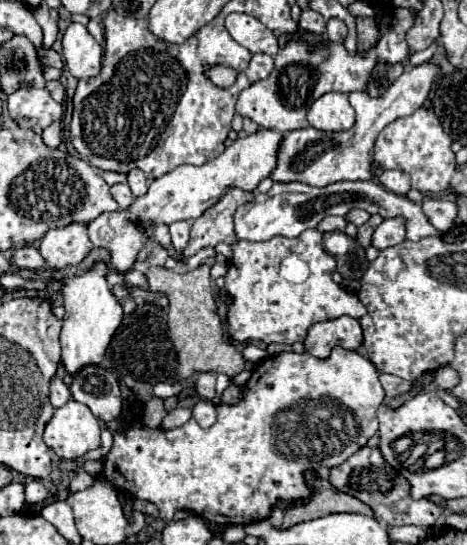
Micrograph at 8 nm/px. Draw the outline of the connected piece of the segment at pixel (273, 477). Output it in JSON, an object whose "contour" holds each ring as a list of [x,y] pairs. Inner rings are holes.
{"contour":[[[335,347],[331,351],[331,357],[327,361],[323,359],[317,359],[317,357],[311,357],[309,353],[281,353],[281,355],[275,355],[275,357],[267,357],[255,371],[253,375],[249,377],[247,385],[245,385],[245,395],[243,395],[243,401],[239,401],[237,405],[223,405],[219,403],[217,405],[217,423],[209,429],[201,429],[197,425],[195,419],[189,419],[185,425],[177,427],[177,429],[161,429],[161,427],[147,427],[139,417],[141,417],[141,407],[139,405],[129,405],[125,407],[125,413],[113,421],[107,421],[107,423],[101,423],[101,429],[109,429],[113,433],[113,447],[111,451],[107,453],[107,457],[103,459],[103,477],[119,491],[127,491],[129,495],[137,497],[137,499],[145,499],[145,501],[151,501],[157,505],[159,509],[159,517],[163,521],[171,521],[173,515],[177,511],[191,511],[207,521],[219,521],[223,519],[223,525],[247,525],[247,523],[253,523],[253,521],[259,521],[259,519],[265,519],[269,517],[269,511],[271,507],[283,499],[283,501],[301,501],[301,499],[307,499],[309,497],[309,489],[305,485],[305,479],[303,479],[303,473],[307,469],[317,469],[317,465],[323,465],[323,467],[335,467],[335,465],[341,465],[347,457],[351,457],[357,449],[361,449],[367,439],[377,431],[379,423],[377,423],[377,409],[379,405],[383,403],[385,399],[385,393],[383,393],[383,387],[379,383],[379,377],[377,377],[377,369],[375,365],[371,365],[369,359],[361,357],[357,351],[347,351],[347,349],[339,349]],[[127,415],[131,415],[133,419],[129,421]]]}

